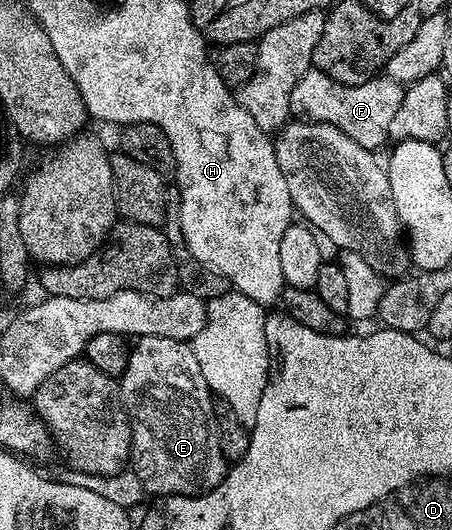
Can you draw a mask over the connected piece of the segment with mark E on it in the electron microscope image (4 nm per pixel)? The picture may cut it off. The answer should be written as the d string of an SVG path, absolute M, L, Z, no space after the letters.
M139 337L131 345L126 370L118 378L118 387L132 435L130 468L136 471L146 491L153 492L156 498L200 496L220 485L230 464L218 446L218 430L212 409L214 397L206 386L206 378L202 378L202 369L198 366L198 358L194 358L191 343L174 338Z

